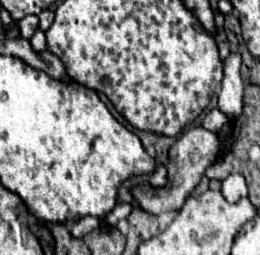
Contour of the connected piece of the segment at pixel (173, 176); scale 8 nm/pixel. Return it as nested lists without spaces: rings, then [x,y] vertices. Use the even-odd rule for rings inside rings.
[[[191,126],[185,130],[175,144],[169,148],[169,164],[167,164],[167,184],[161,188],[153,188],[151,184],[137,184],[131,188],[131,196],[137,204],[137,208],[159,216],[161,212],[181,210],[185,200],[191,196],[191,192],[197,188],[201,178],[205,176],[205,170],[217,160],[219,154],[219,140],[217,134],[203,128],[203,126]],[[175,162],[175,164],[173,164]]]

